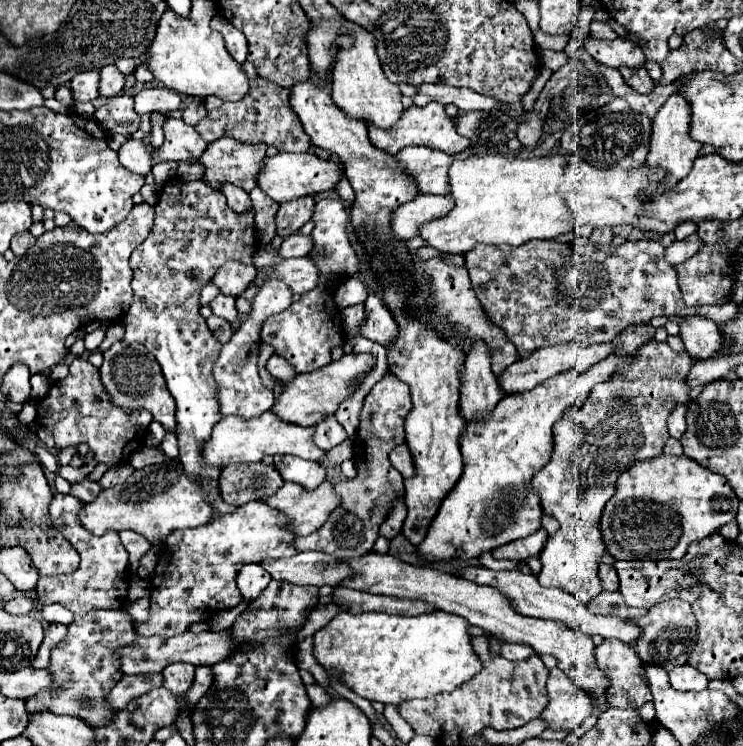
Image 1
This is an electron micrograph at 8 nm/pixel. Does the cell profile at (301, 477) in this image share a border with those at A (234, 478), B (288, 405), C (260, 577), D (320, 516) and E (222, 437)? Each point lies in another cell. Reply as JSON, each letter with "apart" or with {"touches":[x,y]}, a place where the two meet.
{"A":{"touches":[279,472]},"B":"apart","C":"apart","D":{"touches":[304,487]},"E":{"touches":[299,457]}}

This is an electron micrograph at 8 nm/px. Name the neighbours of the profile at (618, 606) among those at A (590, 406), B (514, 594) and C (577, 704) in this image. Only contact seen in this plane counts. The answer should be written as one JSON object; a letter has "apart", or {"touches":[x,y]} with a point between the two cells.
{"A":{"touches":[595,596]},"B":{"touches":[609,614]},"C":"apart"}

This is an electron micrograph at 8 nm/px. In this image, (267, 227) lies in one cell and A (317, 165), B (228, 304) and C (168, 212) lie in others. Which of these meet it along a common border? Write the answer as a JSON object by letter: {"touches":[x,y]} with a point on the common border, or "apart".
{"A":{"touches":[265,194]},"B":"apart","C":{"touches":[255,227]}}

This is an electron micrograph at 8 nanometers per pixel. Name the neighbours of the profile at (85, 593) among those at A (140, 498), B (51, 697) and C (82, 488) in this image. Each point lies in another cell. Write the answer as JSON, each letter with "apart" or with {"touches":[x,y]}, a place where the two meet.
{"A":{"touches":[89,530]},"B":{"touches":[98,609]},"C":{"touches":[77,498]}}

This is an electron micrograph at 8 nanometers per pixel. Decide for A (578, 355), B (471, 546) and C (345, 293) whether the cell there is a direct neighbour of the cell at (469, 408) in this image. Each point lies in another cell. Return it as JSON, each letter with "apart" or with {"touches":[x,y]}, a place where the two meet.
{"A":{"touches":[500,387]},"B":{"touches":[488,411]},"C":"apart"}

